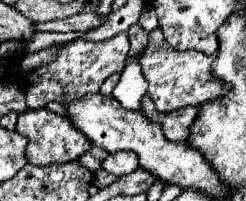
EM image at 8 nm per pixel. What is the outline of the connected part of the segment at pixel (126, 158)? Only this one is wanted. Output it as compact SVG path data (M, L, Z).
M114 152L104 158L102 168L114 176L124 176L138 168L138 156L134 152Z

